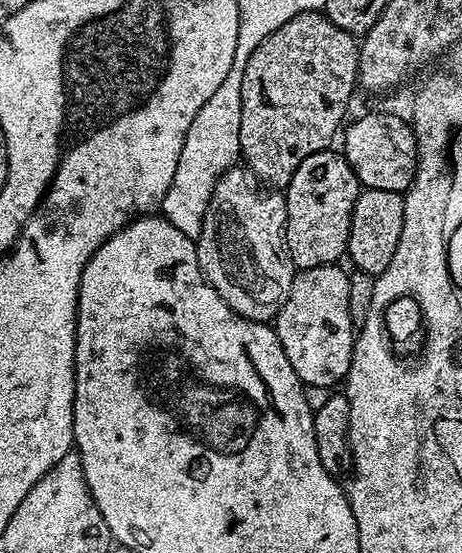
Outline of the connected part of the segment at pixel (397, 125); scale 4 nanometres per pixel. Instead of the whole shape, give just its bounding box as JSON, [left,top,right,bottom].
[341,112,419,193]

